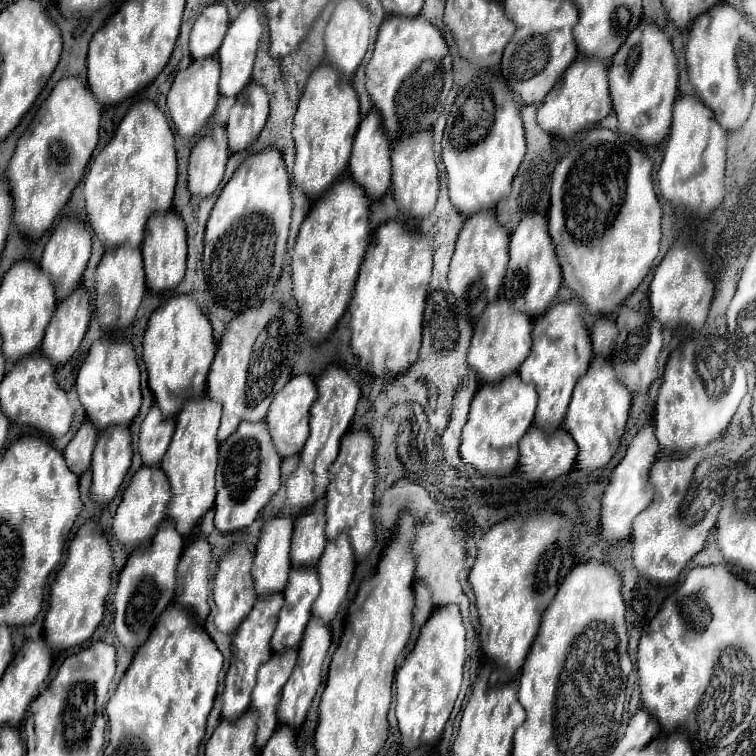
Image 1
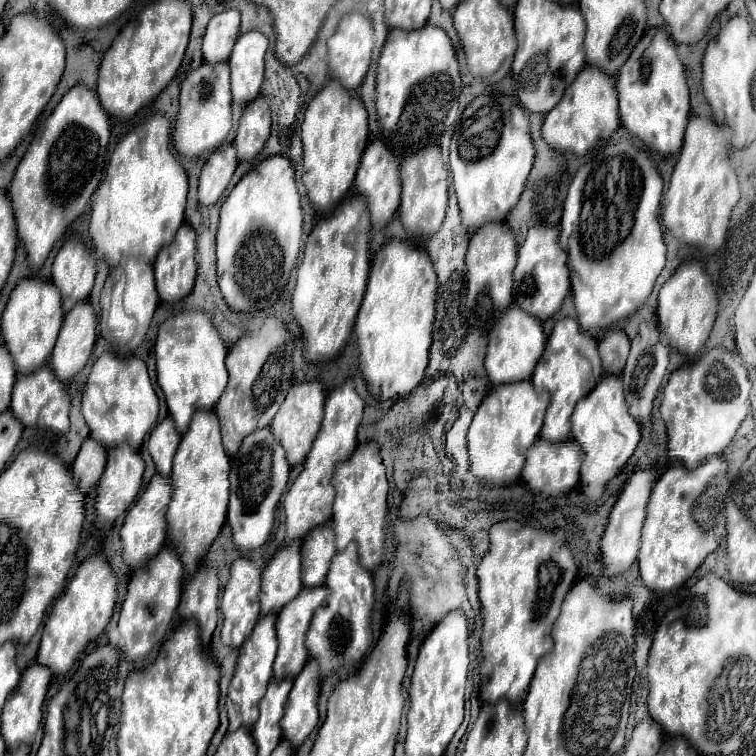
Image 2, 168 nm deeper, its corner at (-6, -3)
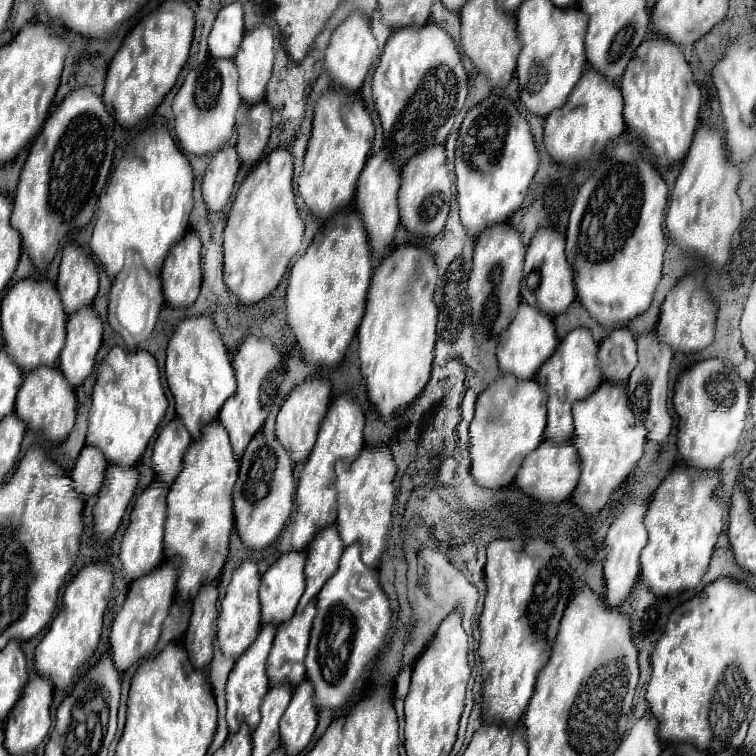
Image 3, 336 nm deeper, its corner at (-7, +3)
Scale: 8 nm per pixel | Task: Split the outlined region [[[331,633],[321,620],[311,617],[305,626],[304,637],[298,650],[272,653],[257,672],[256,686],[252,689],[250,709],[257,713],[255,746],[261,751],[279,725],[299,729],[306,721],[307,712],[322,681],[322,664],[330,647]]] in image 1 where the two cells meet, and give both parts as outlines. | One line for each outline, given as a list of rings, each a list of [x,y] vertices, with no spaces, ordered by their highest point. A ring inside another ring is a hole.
[[[311,617],[308,625],[305,626],[304,637],[301,638],[301,644],[297,650],[296,666],[293,667],[292,675],[285,682],[284,689],[281,691],[281,700],[277,706],[279,725],[286,725],[289,726],[289,729],[295,730],[303,726],[307,712],[322,681],[322,664],[327,656],[330,641],[329,627],[323,625],[319,618]]]
[[[284,650],[282,653],[272,653],[272,657],[258,669],[250,709],[257,713],[255,746],[259,751],[279,729],[277,706],[281,700],[281,691],[291,677],[296,662],[297,650]]]

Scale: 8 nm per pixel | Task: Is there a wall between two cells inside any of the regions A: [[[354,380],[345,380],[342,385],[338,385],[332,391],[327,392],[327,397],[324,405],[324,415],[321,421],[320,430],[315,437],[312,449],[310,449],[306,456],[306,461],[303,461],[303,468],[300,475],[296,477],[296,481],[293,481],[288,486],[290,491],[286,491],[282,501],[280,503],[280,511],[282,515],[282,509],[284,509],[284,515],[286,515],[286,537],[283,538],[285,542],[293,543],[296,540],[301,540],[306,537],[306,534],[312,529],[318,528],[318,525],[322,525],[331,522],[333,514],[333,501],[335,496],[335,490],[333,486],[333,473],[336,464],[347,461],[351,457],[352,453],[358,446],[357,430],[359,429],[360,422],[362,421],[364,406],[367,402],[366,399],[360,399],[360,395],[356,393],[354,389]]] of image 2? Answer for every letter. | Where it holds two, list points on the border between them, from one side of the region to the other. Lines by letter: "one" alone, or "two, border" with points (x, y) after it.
A: one

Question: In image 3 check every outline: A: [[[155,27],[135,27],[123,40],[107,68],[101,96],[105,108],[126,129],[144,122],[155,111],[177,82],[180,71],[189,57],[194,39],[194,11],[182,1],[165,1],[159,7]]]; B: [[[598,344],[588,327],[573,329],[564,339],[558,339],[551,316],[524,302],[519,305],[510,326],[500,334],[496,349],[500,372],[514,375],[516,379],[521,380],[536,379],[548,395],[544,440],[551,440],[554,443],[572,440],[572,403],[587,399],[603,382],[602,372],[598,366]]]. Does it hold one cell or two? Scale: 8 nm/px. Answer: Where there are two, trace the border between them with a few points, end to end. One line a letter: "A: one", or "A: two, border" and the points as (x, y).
A: one
B: two, border (560, 340), (550, 356), (539, 367), (534, 378)

